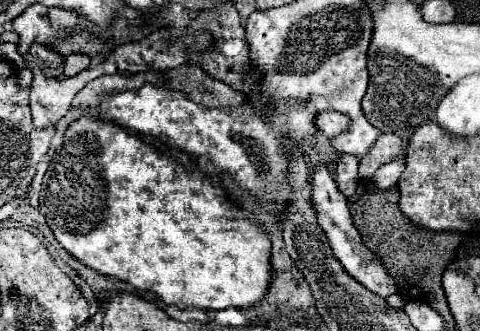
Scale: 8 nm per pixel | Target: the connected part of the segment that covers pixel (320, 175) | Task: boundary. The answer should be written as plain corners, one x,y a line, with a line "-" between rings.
318,166
318,170
314,172
310,184
312,184
312,204
314,204
314,210
316,210
318,218
320,218
320,226
324,228
324,232
326,232
326,236
330,240
330,246
334,250
334,256
340,260
344,270
352,278
356,278
362,286
372,290
374,294
380,294
384,298
396,294
396,284
392,282
392,278
388,278
384,266
380,266
380,262
376,262
376,258
372,258
372,254
368,254
368,248
364,246
364,242
360,242
360,234
352,226
350,210
346,206
346,196
338,190
338,186
332,180
330,172
324,166

